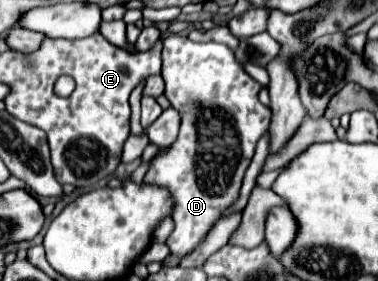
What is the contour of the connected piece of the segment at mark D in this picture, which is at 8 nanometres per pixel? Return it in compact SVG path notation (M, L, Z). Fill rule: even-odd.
M168 35L164 39L164 49L162 49L162 77L164 77L164 95L170 101L174 109L180 111L182 123L180 123L180 135L178 139L170 145L160 149L152 161L150 169L144 175L146 185L158 185L168 189L168 193L174 199L172 205L172 221L174 221L174 231L166 239L166 245L170 247L172 255L184 257L188 251L192 251L204 235L212 229L212 225L220 219L220 215L236 201L244 171L248 169L256 143L258 139L268 131L268 107L264 107L258 101L260 93L260 83L254 81L242 65L234 59L234 53L230 47L222 43L194 43L182 35ZM200 109L210 109L210 137L204 137L206 151L200 147L200 133L198 133L198 119L200 119Z

